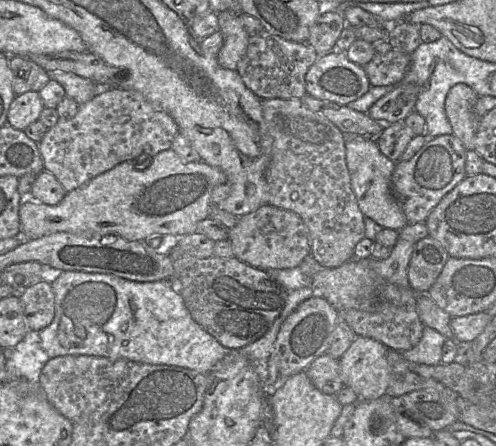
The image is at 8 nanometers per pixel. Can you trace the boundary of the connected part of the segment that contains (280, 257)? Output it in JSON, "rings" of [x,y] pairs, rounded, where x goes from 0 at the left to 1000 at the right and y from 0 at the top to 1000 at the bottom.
{"rings":[[[532,460],[482,487],[458,534],[474,578],[528,605],[587,603],[605,594],[627,567],[625,527],[609,491],[585,471]]]}

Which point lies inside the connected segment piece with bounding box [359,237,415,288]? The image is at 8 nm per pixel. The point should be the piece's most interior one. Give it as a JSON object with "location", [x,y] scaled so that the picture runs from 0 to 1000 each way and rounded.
{"location":[792,603]}

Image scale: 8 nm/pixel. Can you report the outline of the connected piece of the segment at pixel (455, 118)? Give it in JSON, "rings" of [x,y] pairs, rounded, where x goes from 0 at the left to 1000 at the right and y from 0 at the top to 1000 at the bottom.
{"rings":[[[935,186],[917,188],[907,197],[897,222],[897,251],[909,278],[913,303],[935,325],[940,336],[956,336],[958,307],[968,267],[958,253],[958,235],[966,213]]]}

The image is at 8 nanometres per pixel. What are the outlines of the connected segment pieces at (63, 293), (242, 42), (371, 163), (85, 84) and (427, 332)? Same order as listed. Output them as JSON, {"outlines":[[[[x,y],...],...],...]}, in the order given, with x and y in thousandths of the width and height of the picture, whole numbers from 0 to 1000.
{"outlines":[[[[131,605],[103,635],[103,641],[111,661],[111,709],[97,731],[79,742],[83,778],[101,803],[129,796],[183,796],[310,818],[361,821],[403,836],[423,836],[466,787],[480,787],[516,818],[524,852],[534,863],[536,839],[540,839],[538,809],[565,731],[575,717],[560,711],[538,747],[518,765],[484,783],[462,783],[448,776],[389,717],[351,626],[276,632],[228,614]]],[[[466,25],[435,29],[442,70],[448,72],[452,85],[450,103],[435,128],[438,139],[452,152],[478,157],[496,119],[504,81],[484,47],[482,29]]],[[[696,300],[698,363],[710,424],[736,487],[778,513],[808,518],[821,502],[817,478],[788,426],[788,399],[798,363],[780,354],[752,309]]],[[[121,157],[95,159],[95,164],[103,179],[115,182],[127,193],[133,215],[149,222],[159,235],[181,226],[200,209],[222,200],[198,193],[194,184],[149,164]]],[[[855,731],[847,765],[827,785],[806,789],[819,807],[841,816],[889,816],[891,778],[899,758],[887,744]]]]}

